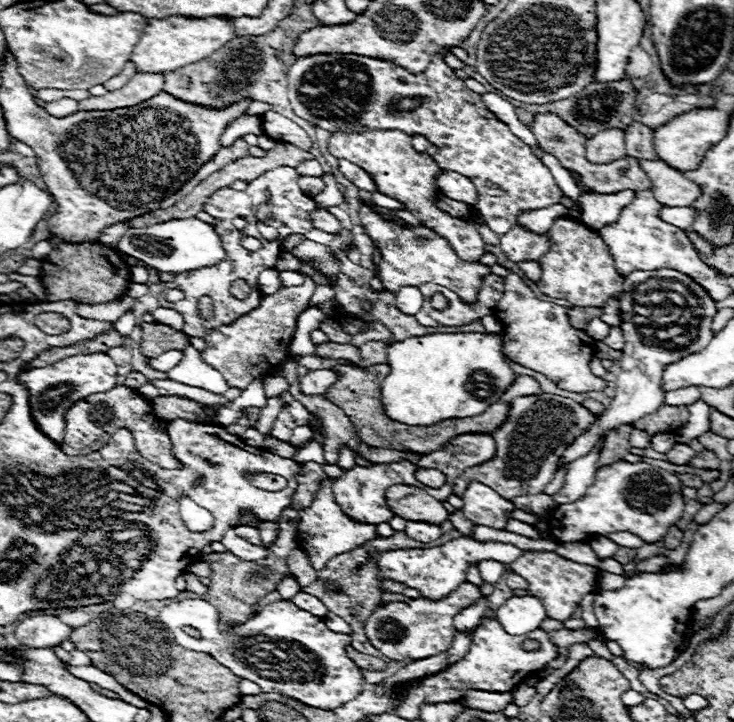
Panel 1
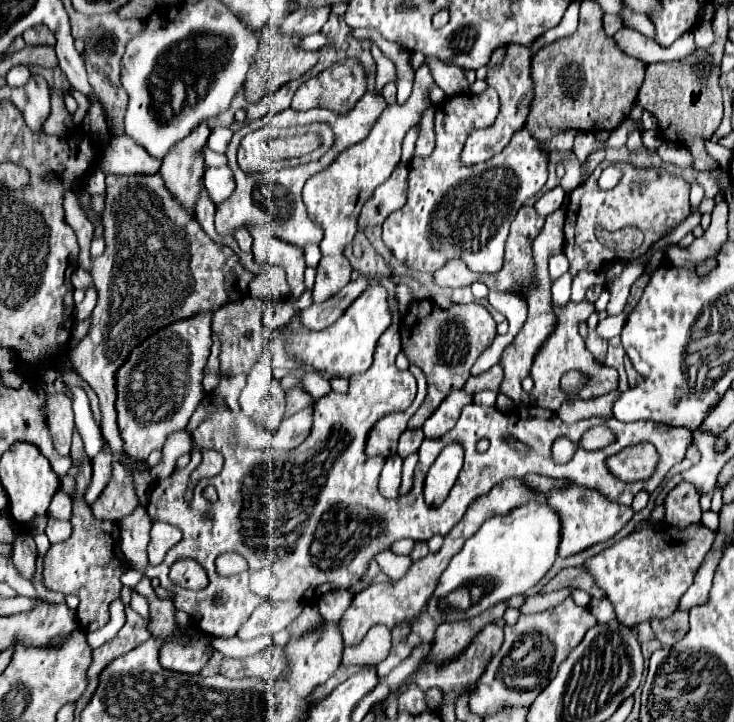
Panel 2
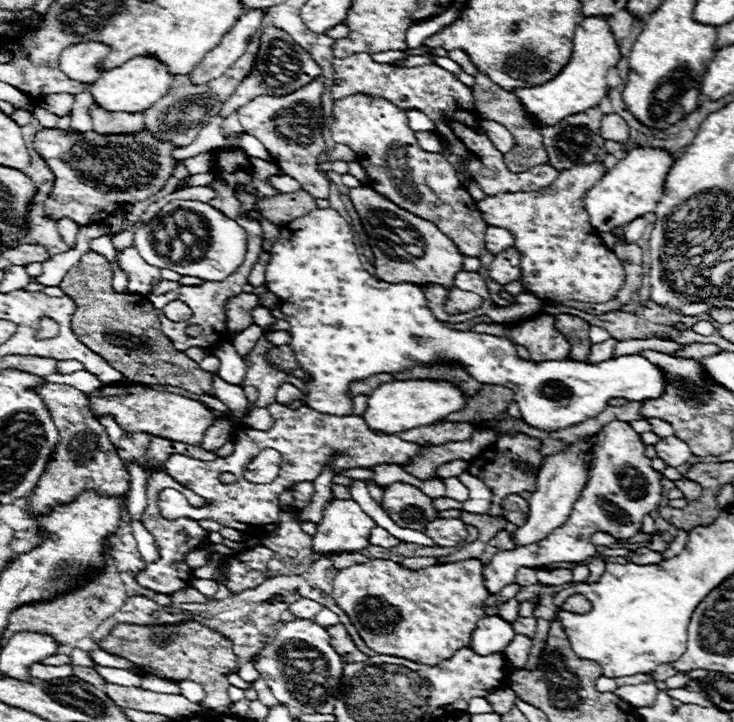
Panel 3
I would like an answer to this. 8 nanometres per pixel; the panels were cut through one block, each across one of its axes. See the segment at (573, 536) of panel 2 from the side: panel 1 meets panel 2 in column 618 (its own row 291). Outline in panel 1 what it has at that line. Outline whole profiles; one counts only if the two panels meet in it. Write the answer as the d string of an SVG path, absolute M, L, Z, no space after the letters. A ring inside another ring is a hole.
M508 274L504 278L504 296L492 314L502 320L506 336L504 352L512 362L546 376L558 388L568 392L592 392L608 388L608 382L594 376L588 366L594 356L594 340L584 330L572 328L566 312L568 310L558 304L538 300L520 276Z

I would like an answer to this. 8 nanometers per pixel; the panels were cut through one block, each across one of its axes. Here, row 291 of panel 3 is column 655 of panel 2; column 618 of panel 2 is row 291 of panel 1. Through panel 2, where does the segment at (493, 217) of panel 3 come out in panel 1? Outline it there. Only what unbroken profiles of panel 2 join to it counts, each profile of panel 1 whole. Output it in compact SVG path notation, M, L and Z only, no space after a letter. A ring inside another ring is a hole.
M560 216L552 222L548 230L550 250L540 256L542 278L538 280L538 288L542 294L552 298L568 300L574 306L598 306L606 304L610 298L618 298L622 294L622 276L614 268L614 258L610 248L602 242L596 230L588 228L582 220Z

